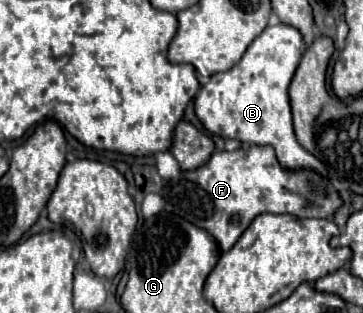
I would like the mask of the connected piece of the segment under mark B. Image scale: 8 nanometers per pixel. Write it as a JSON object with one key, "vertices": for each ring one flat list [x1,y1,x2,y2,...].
{"vertices":[[290,25,266,27,262,35,258,35,242,59,228,71,216,73,210,81,198,91,194,107,202,125,220,137,240,139,244,143,256,145,272,145,276,149,276,157,284,169,310,167,320,173,326,173,324,165,310,155,294,137,292,129,292,113,288,87,294,77,294,71,302,57,302,33]]}

